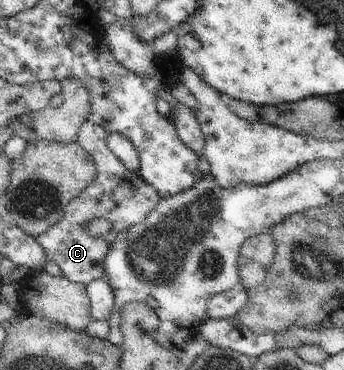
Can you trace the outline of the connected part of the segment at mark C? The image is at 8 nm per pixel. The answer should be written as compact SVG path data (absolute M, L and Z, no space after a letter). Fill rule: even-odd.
M88 119L81 124L77 143L93 156L98 170L96 178L68 203L63 217L53 227L35 238L45 256L63 270L64 277L86 286L93 280L105 278L104 259L116 235L142 222L162 200L158 191L140 176L139 171L129 171L108 148L108 135L109 132ZM98 218L110 221L112 228L104 234L87 233L87 223Z

